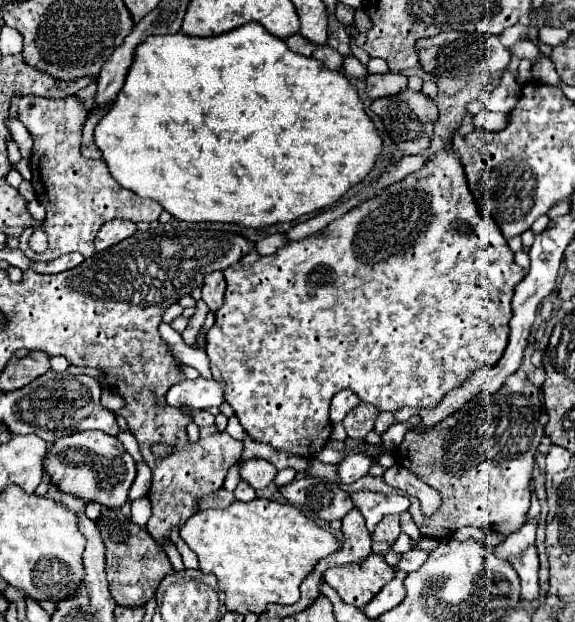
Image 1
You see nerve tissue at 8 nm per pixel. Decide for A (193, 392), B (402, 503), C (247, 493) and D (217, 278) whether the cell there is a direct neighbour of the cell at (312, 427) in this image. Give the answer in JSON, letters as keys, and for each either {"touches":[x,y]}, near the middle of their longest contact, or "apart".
{"A":{"touches":[223,387]},"B":"apart","C":"apart","D":{"touches":[225,290]}}

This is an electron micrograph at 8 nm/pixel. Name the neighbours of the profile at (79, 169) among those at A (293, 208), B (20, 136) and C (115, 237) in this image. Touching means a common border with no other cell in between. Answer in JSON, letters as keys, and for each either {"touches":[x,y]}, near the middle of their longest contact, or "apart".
{"A":{"touches":[128,188]},"B":{"touches":[29,134]},"C":{"touches":[106,222]}}

